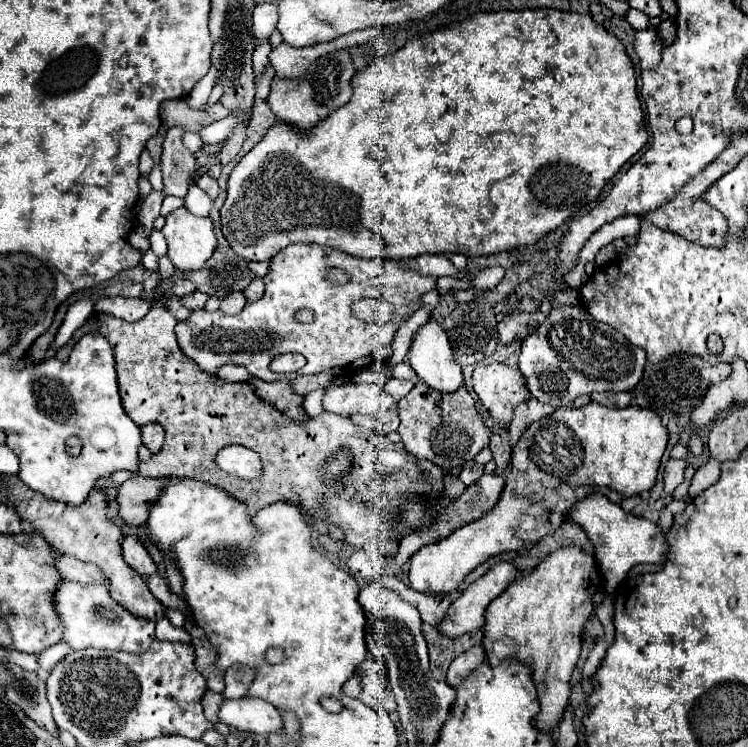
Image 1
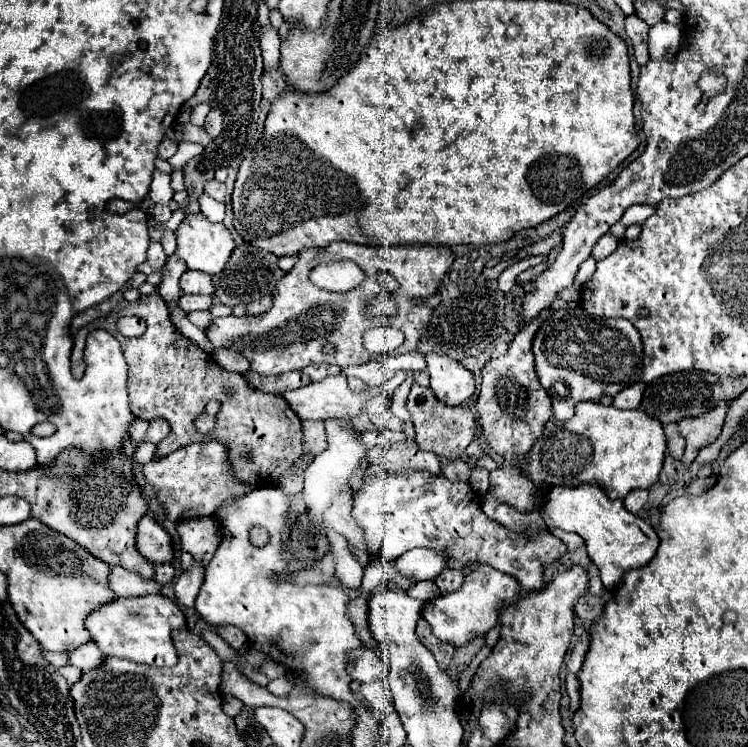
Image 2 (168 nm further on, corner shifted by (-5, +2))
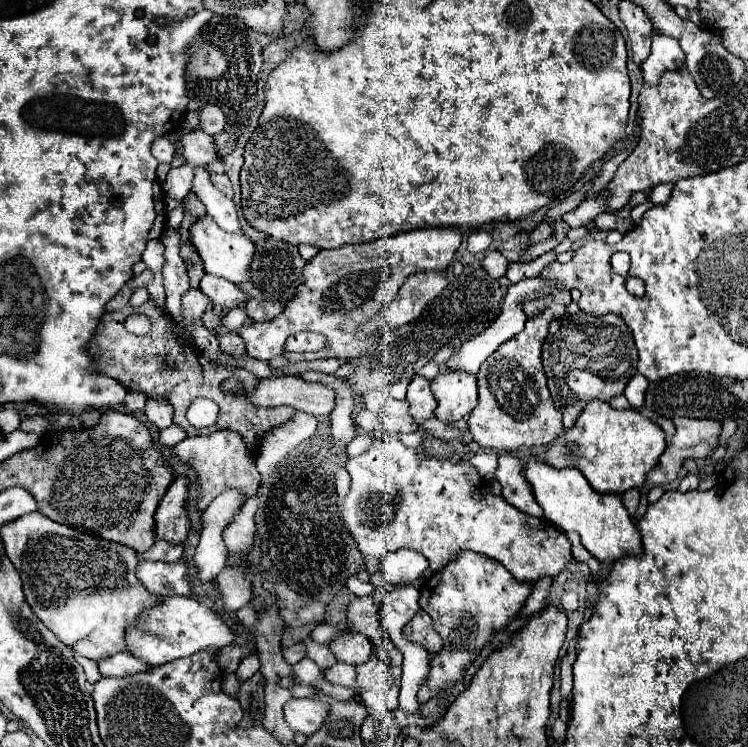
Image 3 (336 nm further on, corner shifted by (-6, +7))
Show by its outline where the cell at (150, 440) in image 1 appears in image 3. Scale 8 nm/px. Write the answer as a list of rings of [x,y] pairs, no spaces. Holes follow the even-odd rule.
[[[147,400],[145,416],[157,426],[157,430],[165,430],[173,424],[173,408],[167,400]]]

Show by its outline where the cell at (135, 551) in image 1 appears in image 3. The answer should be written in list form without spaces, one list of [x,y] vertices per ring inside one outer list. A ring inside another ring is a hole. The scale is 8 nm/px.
[[[179,478],[169,486],[167,494],[163,496],[153,514],[157,538],[171,544],[183,544],[189,530],[185,498],[187,498],[187,478]]]

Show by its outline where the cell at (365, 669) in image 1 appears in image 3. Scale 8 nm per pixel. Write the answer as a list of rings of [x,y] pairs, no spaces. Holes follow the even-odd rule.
[[[341,634],[335,640],[331,640],[331,652],[339,662],[359,666],[373,656],[373,646],[367,636],[363,634]]]

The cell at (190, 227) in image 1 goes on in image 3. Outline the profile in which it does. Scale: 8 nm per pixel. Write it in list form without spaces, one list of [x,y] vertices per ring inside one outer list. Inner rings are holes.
[[[203,216],[199,218],[191,228],[189,228],[189,244],[197,250],[197,254],[203,260],[203,268],[205,272],[211,272],[213,276],[221,276],[229,282],[239,284],[241,280],[247,278],[247,264],[251,262],[251,256],[255,252],[255,246],[251,244],[249,238],[245,238],[243,234],[231,234],[231,232],[223,232],[215,220],[211,220],[211,216]]]

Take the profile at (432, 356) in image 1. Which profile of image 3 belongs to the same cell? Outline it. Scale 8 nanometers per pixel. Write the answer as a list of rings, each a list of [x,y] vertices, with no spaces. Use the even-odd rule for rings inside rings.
[[[441,370],[431,390],[439,402],[435,416],[443,422],[461,420],[477,406],[477,378],[465,370]]]

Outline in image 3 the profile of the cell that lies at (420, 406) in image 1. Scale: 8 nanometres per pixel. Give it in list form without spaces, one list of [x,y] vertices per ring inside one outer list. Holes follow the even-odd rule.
[[[413,376],[409,390],[407,390],[407,402],[409,402],[409,412],[415,418],[415,422],[419,424],[419,432],[423,432],[427,436],[427,430],[421,426],[425,420],[435,418],[435,408],[437,408],[437,400],[429,388],[429,380],[425,380],[423,376]]]

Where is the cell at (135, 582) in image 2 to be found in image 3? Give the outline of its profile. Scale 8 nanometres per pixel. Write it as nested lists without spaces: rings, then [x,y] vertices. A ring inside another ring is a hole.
[[[141,560],[137,564],[137,580],[147,588],[149,594],[165,596],[165,594],[181,594],[189,596],[189,580],[187,580],[187,566],[185,562],[151,562]]]

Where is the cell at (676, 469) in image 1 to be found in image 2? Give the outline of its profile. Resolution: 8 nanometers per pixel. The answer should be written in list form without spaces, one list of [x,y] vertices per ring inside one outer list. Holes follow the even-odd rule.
[[[724,401],[718,407],[714,407],[710,413],[694,419],[682,419],[678,423],[680,435],[685,439],[685,451],[681,459],[684,465],[690,465],[696,459],[698,451],[706,445],[710,445],[722,431],[724,417],[728,411],[730,403]]]

